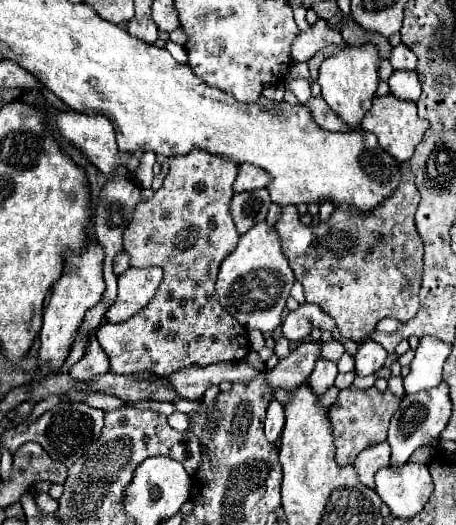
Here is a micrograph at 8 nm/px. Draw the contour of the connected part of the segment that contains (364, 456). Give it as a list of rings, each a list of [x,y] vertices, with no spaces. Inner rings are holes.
[[[388,442],[376,444],[374,448],[366,448],[364,452],[360,452],[360,456],[356,458],[356,464],[354,464],[360,484],[374,490],[374,476],[382,466],[388,466],[388,460],[390,460]]]

